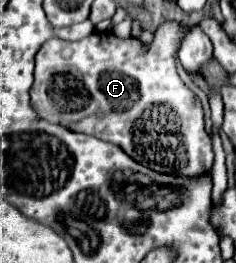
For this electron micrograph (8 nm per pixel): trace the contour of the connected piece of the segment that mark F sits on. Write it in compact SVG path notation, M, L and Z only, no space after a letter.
M164 21L154 39L146 45L136 37L120 39L112 33L94 33L82 41L48 39L36 53L34 85L30 89L32 107L46 121L116 143L132 159L154 171L188 177L208 171L212 167L214 153L212 139L204 131L202 105L198 97L184 85L176 69L176 53L190 27L194 25Z

